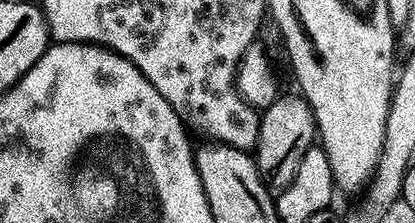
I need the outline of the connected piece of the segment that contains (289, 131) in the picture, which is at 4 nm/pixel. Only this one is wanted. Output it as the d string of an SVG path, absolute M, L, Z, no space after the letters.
M302 95L296 97L277 96L268 109L260 113L260 126L254 156L261 179L269 190L279 191L288 186L302 163L302 155L310 146L317 144L316 120L308 100Z

